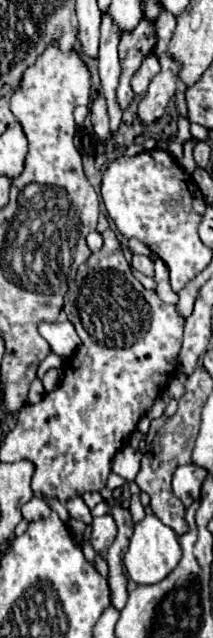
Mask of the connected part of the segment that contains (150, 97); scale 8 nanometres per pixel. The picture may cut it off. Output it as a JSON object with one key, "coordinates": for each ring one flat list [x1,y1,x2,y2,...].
{"coordinates":[[162,53,158,55,160,59,160,73,150,81,150,87,146,91,146,95,142,97,142,101,138,103,138,119,142,123,154,123,158,121,164,111,166,111,166,105,168,101,174,97,174,91,178,87,178,71,180,71,180,65,176,61,172,61,168,57,168,53]]}

